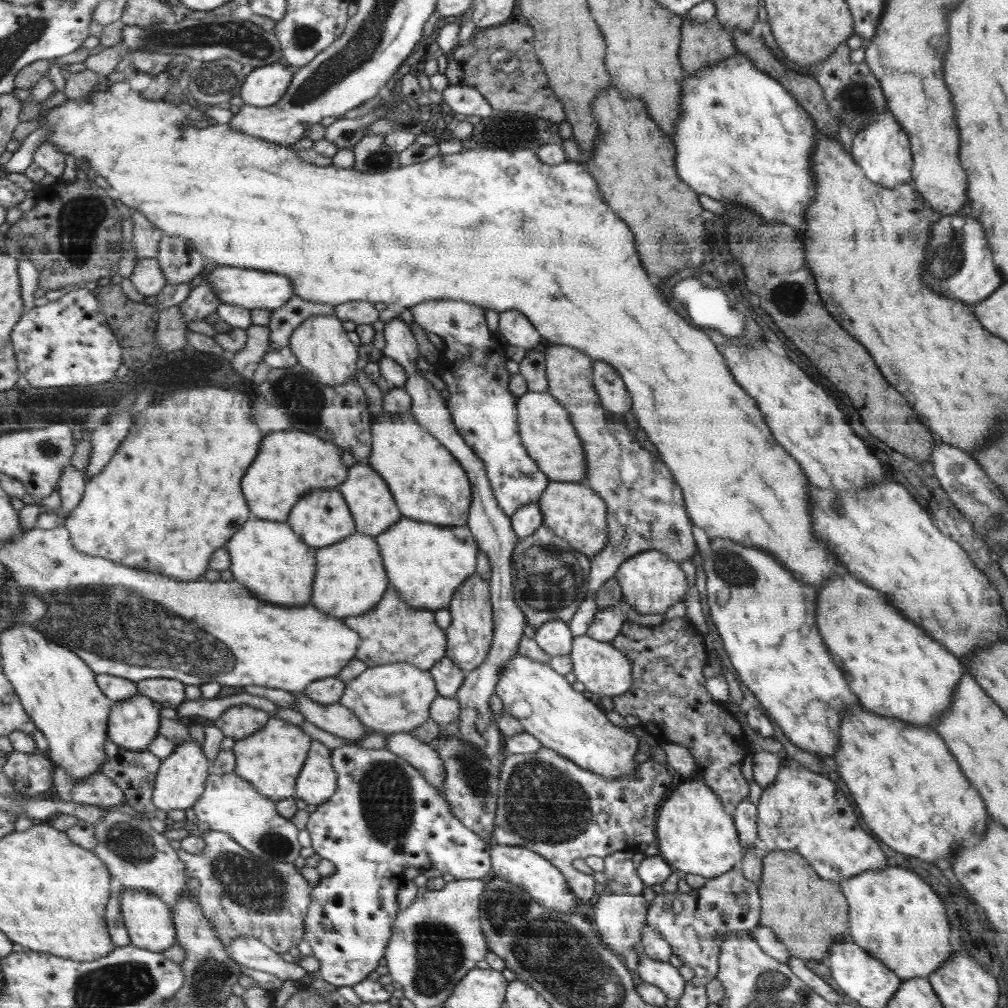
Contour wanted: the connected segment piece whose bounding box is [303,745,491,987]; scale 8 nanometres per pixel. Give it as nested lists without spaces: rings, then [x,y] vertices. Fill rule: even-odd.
[[[353,745],[338,748],[333,753],[333,767],[338,774],[338,789],[333,797],[319,805],[317,810],[310,814],[305,830],[310,834],[315,853],[334,863],[335,873],[332,874],[333,876],[322,877],[316,884],[313,899],[309,904],[308,916],[305,920],[306,934],[303,939],[310,943],[314,958],[320,962],[320,970],[318,971],[320,978],[340,987],[356,985],[358,982],[366,980],[366,976],[378,966],[380,958],[384,956],[384,950],[389,946],[388,938],[390,938],[390,934],[393,934],[393,932],[390,932],[390,928],[393,928],[392,922],[397,920],[397,891],[400,884],[404,882],[404,877],[401,875],[406,866],[414,866],[414,868],[420,868],[421,870],[432,870],[434,868],[434,870],[440,870],[443,874],[452,874],[457,880],[482,879],[482,876],[486,876],[488,870],[490,870],[491,848],[488,848],[485,839],[480,840],[480,835],[477,832],[470,830],[469,827],[466,827],[464,823],[451,814],[447,800],[433,784],[425,779],[425,776],[416,767],[411,766],[405,759],[393,754],[392,751],[385,750],[385,747],[377,750],[367,750]]]

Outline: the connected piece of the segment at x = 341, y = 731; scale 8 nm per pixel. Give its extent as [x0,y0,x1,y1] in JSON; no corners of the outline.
[294,691,368,742]

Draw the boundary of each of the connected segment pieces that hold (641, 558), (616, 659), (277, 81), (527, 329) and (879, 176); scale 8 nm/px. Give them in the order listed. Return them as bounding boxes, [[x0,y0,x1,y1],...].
[[616,550,688,614],[569,634,632,698],[242,63,294,107],[498,310,543,350],[852,108,913,187]]

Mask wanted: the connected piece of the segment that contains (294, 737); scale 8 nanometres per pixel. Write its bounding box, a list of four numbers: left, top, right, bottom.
[233,716,313,801]

